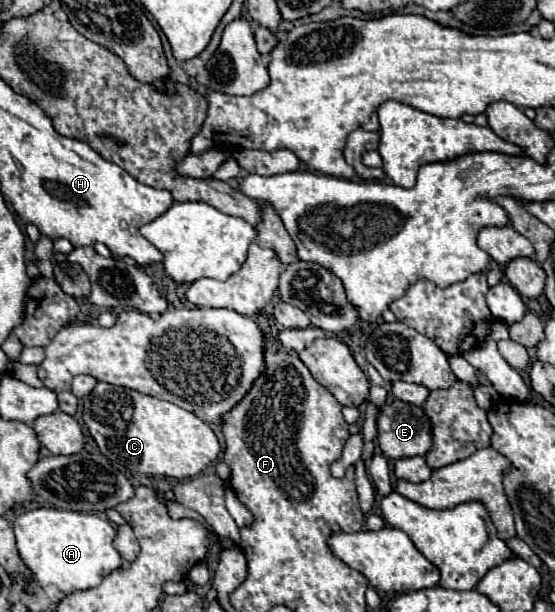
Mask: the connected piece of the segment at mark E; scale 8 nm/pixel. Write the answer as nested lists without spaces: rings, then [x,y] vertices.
[[[400,403],[384,405],[378,417],[378,447],[390,459],[426,455],[432,447],[430,421],[420,407]]]

